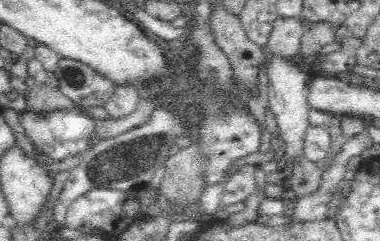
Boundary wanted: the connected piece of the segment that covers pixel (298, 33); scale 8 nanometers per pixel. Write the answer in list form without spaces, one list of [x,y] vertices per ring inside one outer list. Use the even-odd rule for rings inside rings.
[[[280,17],[273,22],[273,29],[266,42],[265,50],[272,54],[294,56],[298,54],[305,21],[299,17]]]

